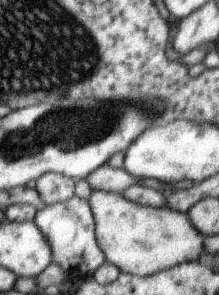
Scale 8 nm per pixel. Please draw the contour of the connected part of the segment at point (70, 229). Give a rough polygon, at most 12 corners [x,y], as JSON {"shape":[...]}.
{"shape":[[74,195],[35,211],[65,273],[104,263],[87,201]]}

